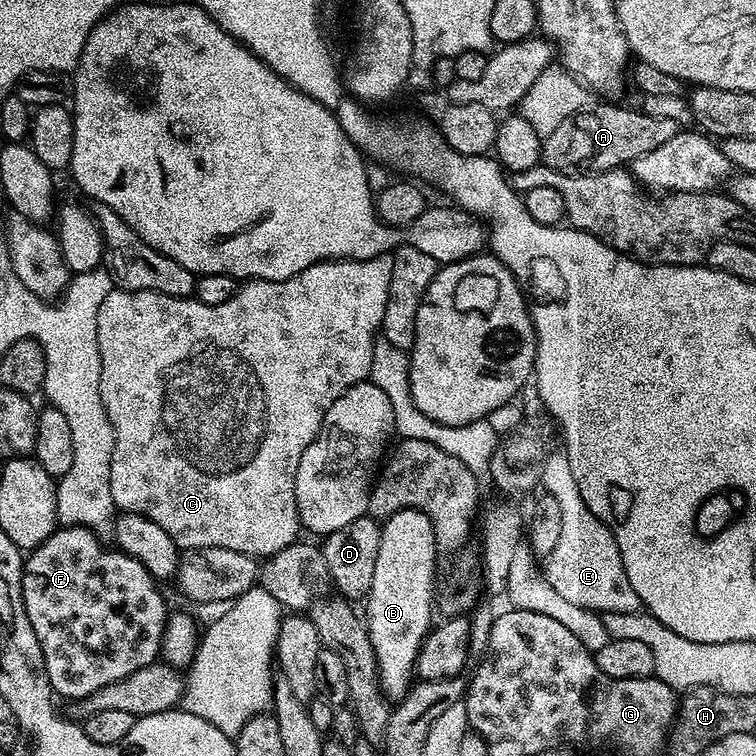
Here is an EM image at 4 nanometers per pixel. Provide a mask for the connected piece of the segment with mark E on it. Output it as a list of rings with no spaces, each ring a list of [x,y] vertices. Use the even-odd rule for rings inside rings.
[[[549,451],[540,471],[540,484],[543,491],[552,496],[562,510],[562,534],[558,534],[554,550],[546,557],[545,564],[548,565],[542,568],[550,586],[554,586],[554,590],[558,590],[562,598],[574,602],[574,606],[582,606],[592,612],[640,612],[640,599],[638,594],[634,594],[634,586],[630,586],[630,578],[626,578],[622,554],[618,554],[612,531],[582,502],[578,484],[570,474],[570,462],[563,451]]]

